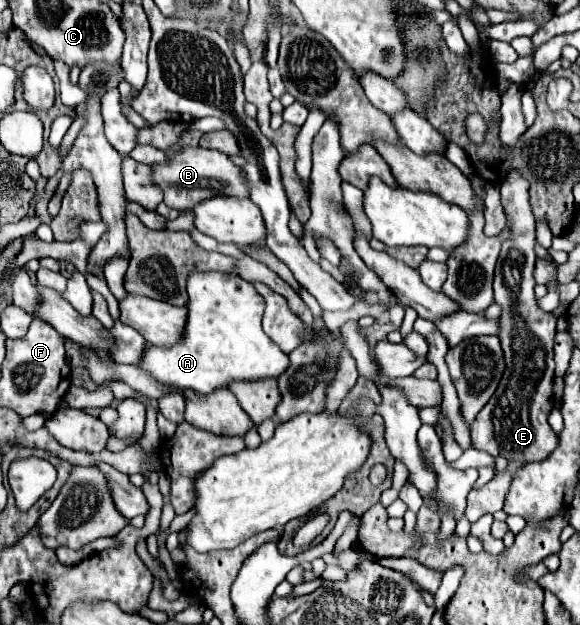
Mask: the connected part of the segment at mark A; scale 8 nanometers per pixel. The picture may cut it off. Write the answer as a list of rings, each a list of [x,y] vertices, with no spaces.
[[[190,271],[188,273],[188,321],[182,333],[182,341],[172,347],[154,347],[148,345],[144,349],[144,359],[140,359],[140,369],[162,385],[178,387],[178,389],[194,389],[198,393],[210,393],[216,387],[226,387],[230,381],[254,381],[266,377],[280,377],[288,367],[288,355],[280,351],[280,347],[262,331],[262,311],[264,299],[262,295],[234,273],[222,271]]]

